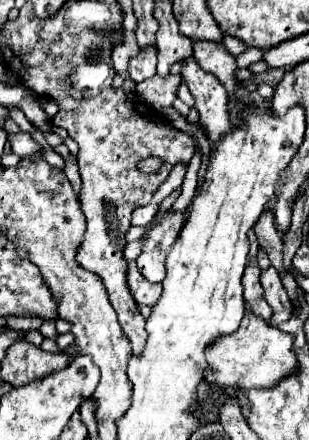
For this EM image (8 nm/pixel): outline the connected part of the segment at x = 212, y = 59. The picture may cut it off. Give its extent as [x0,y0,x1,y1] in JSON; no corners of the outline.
[193,44,237,94]

